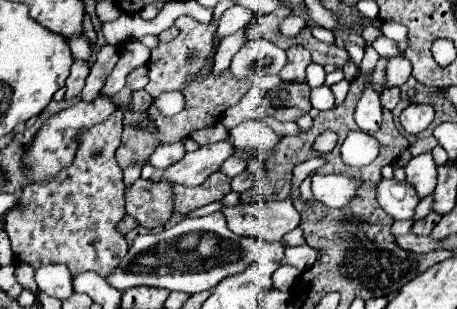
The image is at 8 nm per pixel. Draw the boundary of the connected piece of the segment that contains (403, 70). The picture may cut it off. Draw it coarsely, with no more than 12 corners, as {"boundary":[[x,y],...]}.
{"boundary":[[397,56],[387,62],[385,84],[401,86],[411,76],[407,58]]}

